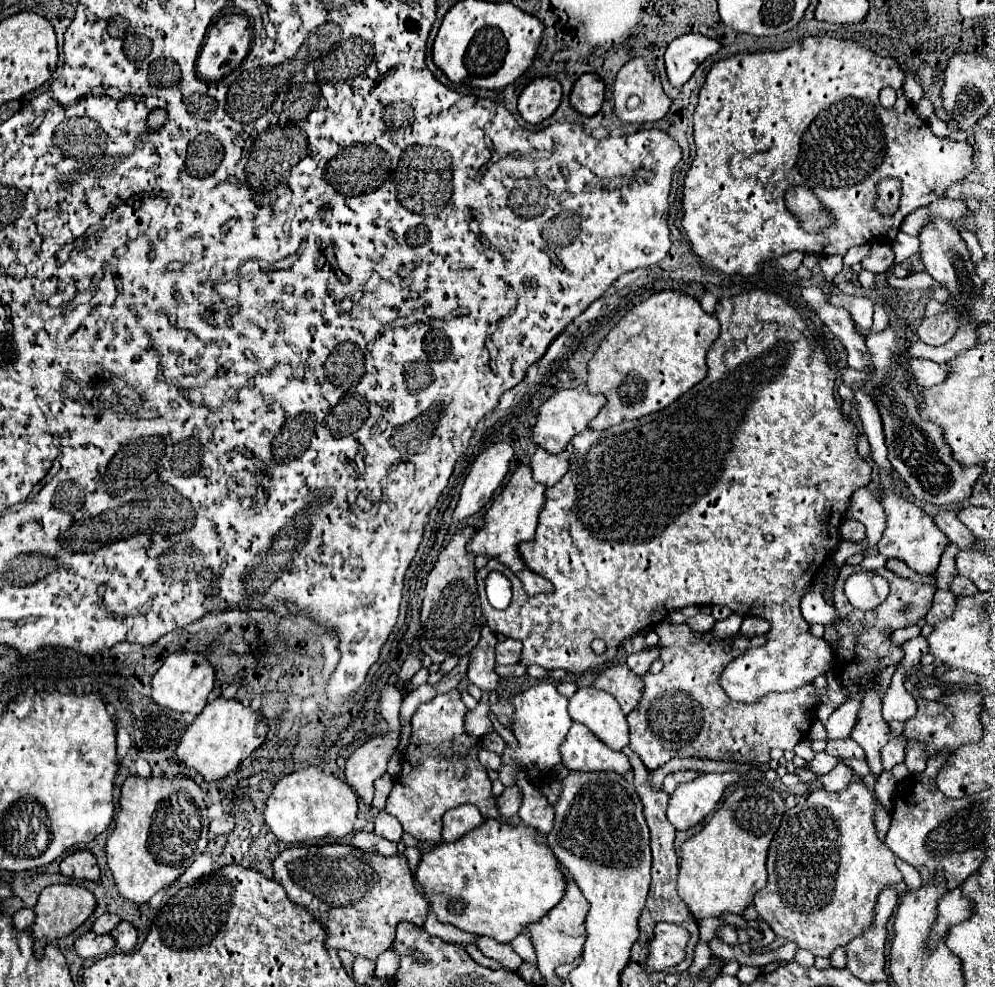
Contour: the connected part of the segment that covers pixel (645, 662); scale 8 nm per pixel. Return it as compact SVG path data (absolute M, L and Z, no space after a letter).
M654 645L654 647L650 647L650 649L644 649L644 651L636 653L636 655L628 655L626 663L628 663L628 667L630 667L638 677L642 677L642 675L646 675L646 673L650 671L650 665L652 665L652 661L654 661L658 655L660 655L660 647Z

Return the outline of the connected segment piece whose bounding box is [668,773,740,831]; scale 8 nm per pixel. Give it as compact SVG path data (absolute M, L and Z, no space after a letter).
M706 773L694 781L680 783L670 795L668 819L678 831L698 825L710 811L714 811L724 789L740 779L738 773Z

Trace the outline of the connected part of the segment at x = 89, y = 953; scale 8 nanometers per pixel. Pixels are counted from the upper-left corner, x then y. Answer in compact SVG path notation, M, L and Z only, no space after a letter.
M92 931L84 933L82 937L78 937L74 941L74 949L76 949L78 957L82 957L82 959L92 959L92 957L106 955L114 947L116 947L116 941L112 941L110 935L96 935Z

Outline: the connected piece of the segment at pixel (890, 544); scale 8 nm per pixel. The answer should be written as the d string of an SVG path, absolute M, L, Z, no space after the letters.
M882 491L882 505L884 505L884 513L886 513L886 529L884 529L882 539L878 541L878 551L888 559L896 557L896 559L904 561L916 573L922 573L922 575L934 573L938 569L940 555L944 553L946 545L950 543L948 537L938 529L934 519L930 515L926 515L920 507L916 507L914 503L902 499L890 491Z

